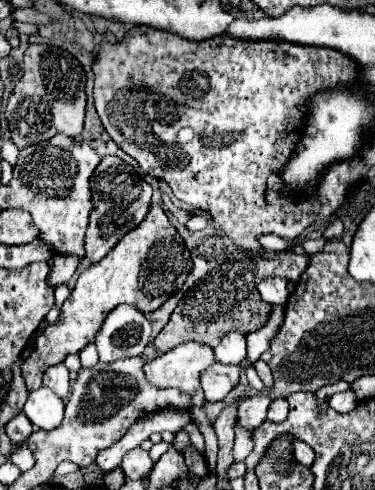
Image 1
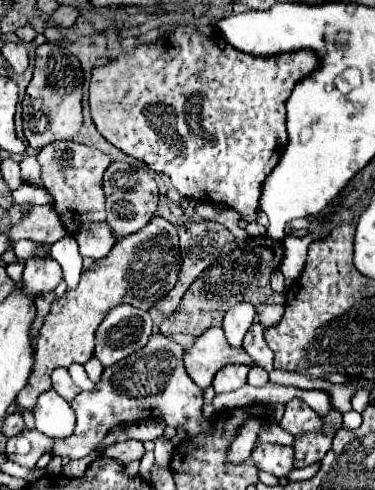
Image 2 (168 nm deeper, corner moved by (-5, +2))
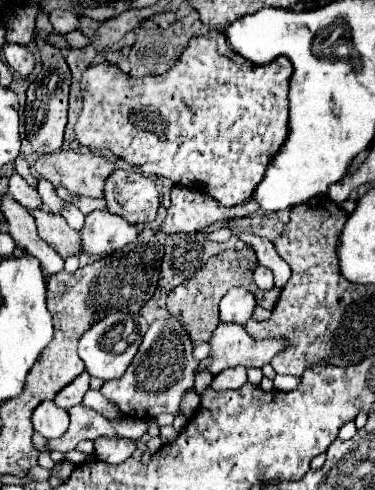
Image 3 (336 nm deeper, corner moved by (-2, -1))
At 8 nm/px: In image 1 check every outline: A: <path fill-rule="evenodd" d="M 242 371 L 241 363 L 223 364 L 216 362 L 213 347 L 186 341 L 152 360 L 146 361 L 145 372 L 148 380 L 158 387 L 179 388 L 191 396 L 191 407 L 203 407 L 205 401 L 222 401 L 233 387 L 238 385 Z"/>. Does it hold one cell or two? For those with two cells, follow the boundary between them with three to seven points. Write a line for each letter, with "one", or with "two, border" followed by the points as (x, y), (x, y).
A: two, border (215, 362), (200, 376), (200, 385), (206, 400)

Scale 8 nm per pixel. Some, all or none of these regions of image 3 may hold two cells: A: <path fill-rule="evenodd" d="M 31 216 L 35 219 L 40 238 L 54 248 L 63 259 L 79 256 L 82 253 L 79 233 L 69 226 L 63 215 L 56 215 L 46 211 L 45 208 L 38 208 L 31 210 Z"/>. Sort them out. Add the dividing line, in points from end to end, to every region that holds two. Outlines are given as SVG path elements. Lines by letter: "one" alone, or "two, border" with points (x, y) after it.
A: one

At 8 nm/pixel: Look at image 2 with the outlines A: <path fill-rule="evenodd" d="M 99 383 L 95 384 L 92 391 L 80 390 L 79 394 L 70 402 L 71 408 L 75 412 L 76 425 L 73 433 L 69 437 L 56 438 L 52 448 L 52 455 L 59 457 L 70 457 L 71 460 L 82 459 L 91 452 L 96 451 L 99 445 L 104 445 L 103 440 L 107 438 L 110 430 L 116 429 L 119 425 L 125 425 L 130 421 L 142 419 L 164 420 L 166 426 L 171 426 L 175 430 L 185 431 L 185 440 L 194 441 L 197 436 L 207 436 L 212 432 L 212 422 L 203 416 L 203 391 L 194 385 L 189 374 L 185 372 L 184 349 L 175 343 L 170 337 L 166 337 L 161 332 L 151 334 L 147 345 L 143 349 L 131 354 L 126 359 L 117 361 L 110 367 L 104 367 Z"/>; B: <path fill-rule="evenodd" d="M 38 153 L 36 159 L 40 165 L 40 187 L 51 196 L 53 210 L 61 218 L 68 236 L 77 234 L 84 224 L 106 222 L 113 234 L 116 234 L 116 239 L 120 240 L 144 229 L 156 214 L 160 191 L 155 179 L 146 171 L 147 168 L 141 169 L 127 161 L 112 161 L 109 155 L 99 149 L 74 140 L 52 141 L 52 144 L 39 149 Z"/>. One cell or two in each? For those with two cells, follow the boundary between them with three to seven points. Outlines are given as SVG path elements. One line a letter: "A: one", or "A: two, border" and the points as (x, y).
A: one
B: two, border (112, 161), (103, 171), (101, 180), (106, 221)

